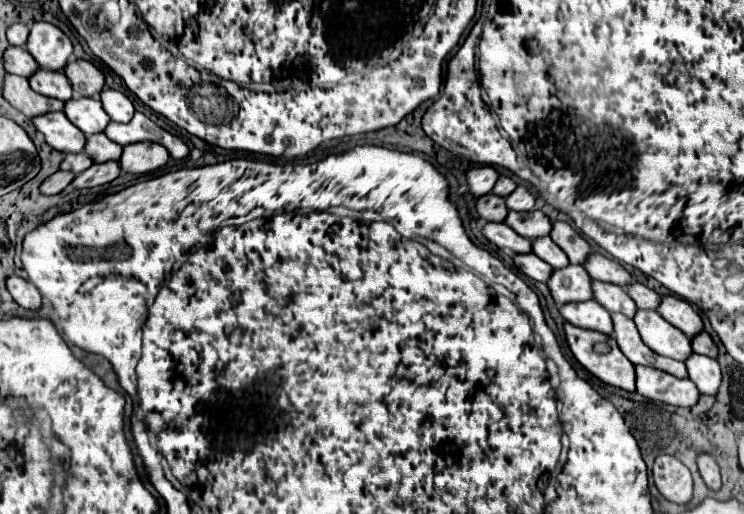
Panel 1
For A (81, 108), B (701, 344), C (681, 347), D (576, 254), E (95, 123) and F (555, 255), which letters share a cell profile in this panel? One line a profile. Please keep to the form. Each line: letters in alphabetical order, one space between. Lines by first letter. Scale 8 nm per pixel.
A E
B
C
D
F

